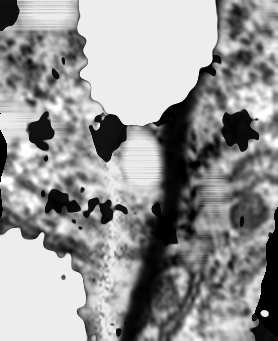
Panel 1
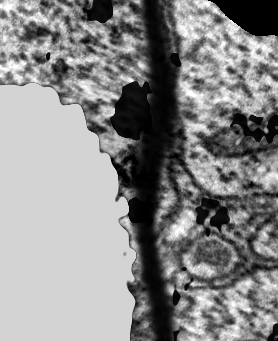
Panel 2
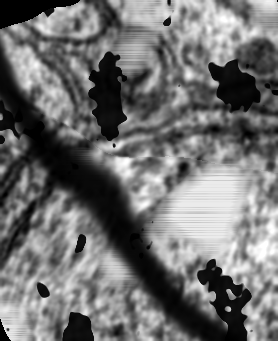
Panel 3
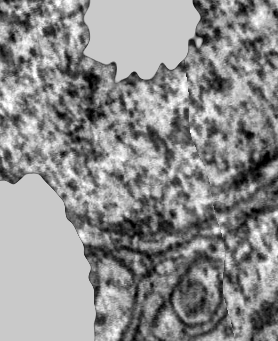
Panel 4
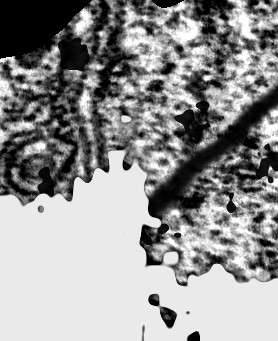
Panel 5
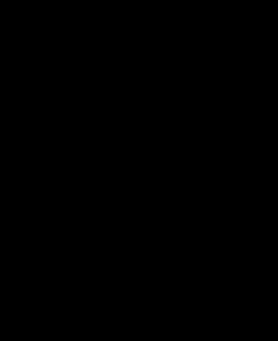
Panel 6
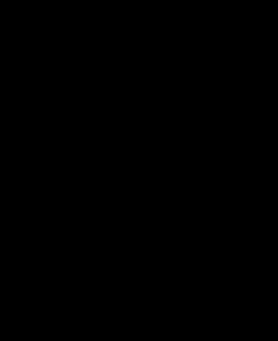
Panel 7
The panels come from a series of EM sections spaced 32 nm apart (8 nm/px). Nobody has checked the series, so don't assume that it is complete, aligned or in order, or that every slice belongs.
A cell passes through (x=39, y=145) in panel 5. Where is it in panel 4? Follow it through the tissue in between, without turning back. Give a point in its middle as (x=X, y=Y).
(x=195, y=300)

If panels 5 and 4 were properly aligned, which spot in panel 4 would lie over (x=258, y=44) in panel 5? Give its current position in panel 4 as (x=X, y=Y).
(x=244, y=17)

